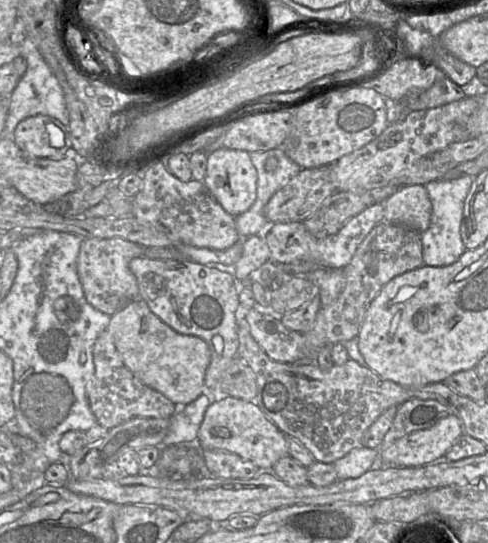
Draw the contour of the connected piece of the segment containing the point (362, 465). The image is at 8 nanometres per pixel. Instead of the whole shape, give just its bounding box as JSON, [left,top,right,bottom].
[332,445,379,480]

